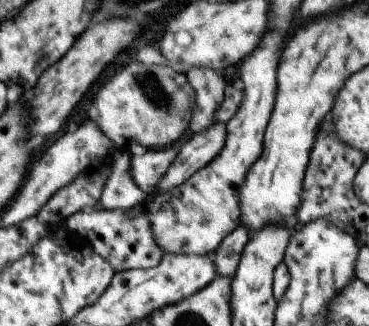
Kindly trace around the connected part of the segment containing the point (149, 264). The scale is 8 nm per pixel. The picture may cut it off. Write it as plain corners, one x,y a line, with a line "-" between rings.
119,210
82,211
67,219
67,227
78,239
92,243
94,251
109,260
116,273
158,267
166,254
156,241
151,223
144,213
142,216
130,216
127,211

